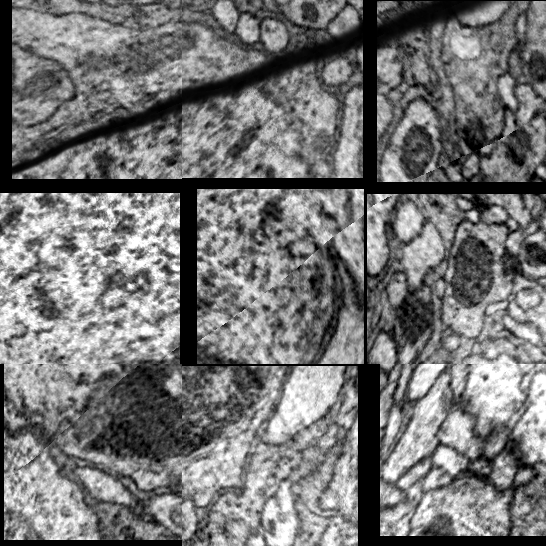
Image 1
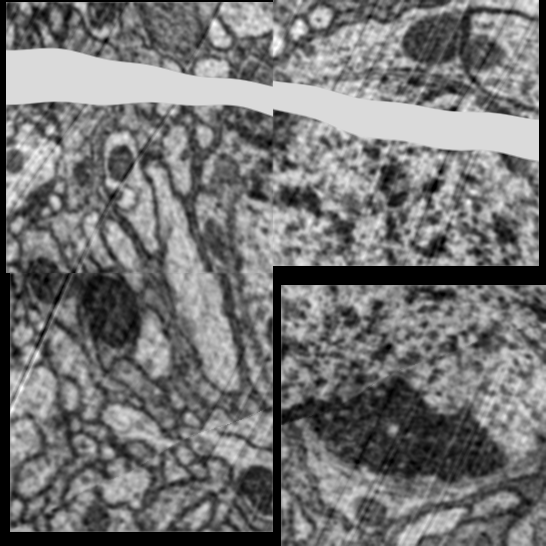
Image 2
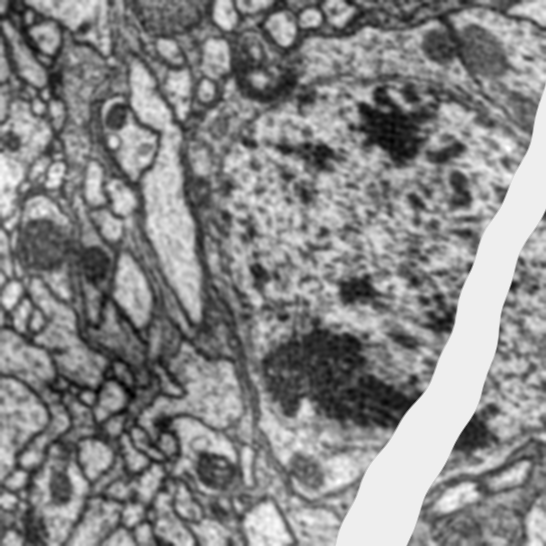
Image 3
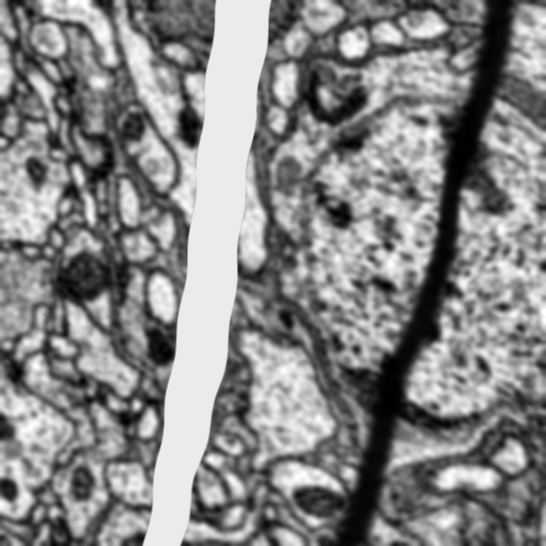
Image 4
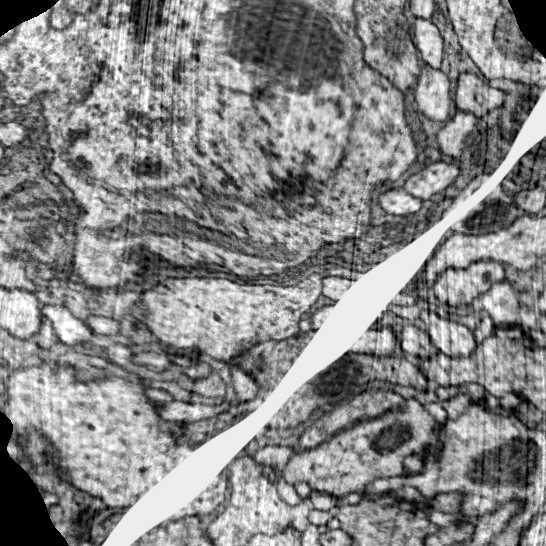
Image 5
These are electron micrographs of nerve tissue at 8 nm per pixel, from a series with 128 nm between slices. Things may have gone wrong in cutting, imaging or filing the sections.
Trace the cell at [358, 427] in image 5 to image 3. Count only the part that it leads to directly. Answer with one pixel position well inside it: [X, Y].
[76, 361]

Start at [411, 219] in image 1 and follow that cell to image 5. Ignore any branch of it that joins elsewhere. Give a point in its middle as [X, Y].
[336, 288]

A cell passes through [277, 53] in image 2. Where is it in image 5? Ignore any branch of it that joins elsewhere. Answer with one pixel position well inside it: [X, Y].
[431, 91]

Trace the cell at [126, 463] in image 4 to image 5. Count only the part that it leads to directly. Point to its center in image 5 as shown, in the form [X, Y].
[105, 440]

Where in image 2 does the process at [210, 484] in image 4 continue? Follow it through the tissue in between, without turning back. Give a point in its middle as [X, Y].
[176, 475]

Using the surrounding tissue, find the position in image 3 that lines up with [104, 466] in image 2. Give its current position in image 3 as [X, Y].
[93, 434]

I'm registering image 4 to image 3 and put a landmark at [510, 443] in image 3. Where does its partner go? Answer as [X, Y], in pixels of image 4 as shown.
[483, 436]

